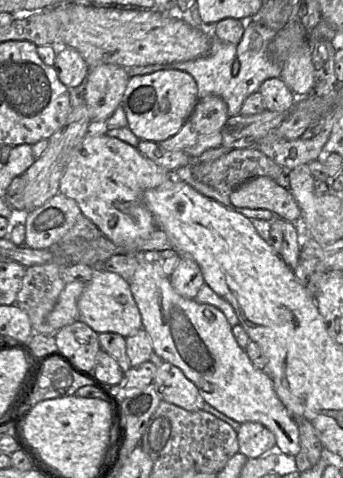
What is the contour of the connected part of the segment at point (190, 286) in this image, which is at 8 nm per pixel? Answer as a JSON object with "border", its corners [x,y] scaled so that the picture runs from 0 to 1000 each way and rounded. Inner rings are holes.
{"border":[[[531,533],[522,550],[496,577],[501,600],[545,626],[569,626],[598,594],[583,556],[545,533]]]}

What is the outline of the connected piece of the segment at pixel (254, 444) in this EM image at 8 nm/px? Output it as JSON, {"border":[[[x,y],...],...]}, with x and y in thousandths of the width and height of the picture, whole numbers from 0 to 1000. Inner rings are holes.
{"border":[[[706,885],[691,910],[697,946],[723,960],[758,956],[805,937],[799,906],[761,885]]]}

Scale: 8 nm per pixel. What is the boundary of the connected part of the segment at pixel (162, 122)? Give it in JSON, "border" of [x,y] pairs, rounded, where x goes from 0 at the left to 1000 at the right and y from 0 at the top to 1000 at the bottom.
{"border":[[[496,144],[376,163],[356,205],[373,266],[408,291],[478,295],[522,276],[577,213],[574,176],[545,151]]]}

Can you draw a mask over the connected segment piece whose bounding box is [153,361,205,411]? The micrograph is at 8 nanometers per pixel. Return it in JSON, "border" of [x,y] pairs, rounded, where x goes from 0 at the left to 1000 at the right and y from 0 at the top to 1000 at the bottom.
{"border":[[[481,755],[458,770],[446,801],[475,839],[545,860],[592,858],[595,833],[569,803],[510,764]]]}

